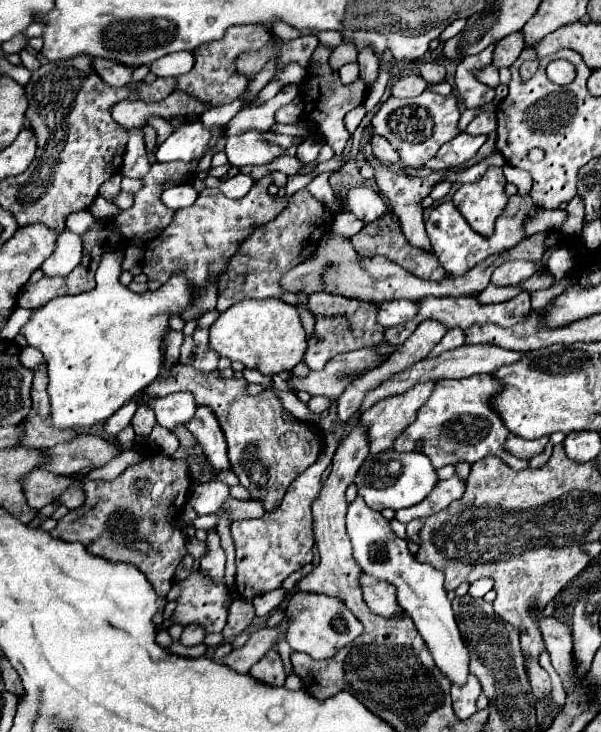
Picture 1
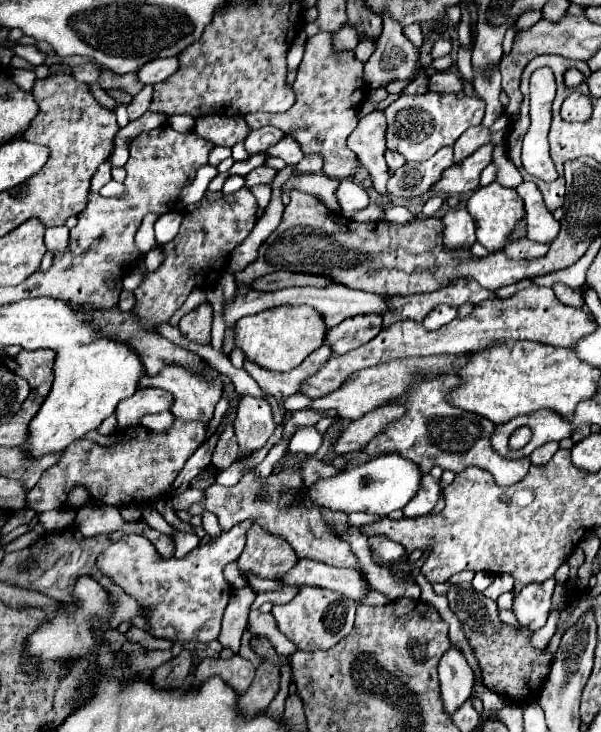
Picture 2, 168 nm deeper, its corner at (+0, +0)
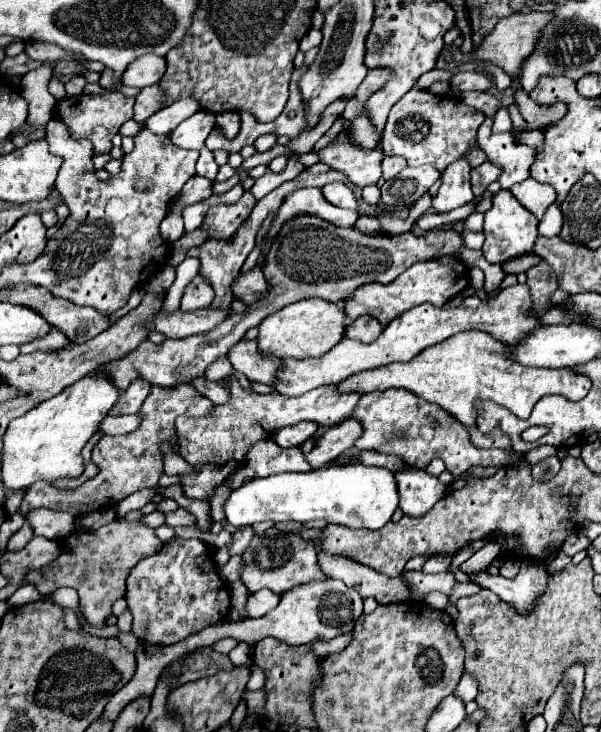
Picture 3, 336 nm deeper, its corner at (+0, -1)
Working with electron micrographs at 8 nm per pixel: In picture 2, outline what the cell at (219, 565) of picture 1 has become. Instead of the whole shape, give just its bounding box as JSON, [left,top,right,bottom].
[201,512,223,540]

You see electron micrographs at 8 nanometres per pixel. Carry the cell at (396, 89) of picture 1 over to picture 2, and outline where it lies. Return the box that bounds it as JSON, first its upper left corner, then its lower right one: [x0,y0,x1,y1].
[427,72,463,94]

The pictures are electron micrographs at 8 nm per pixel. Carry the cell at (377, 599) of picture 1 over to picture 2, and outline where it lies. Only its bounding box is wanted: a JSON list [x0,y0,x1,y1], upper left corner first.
[281,560,369,602]

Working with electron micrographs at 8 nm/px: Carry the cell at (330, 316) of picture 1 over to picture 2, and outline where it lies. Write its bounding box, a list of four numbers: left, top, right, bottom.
[325,316,381,354]

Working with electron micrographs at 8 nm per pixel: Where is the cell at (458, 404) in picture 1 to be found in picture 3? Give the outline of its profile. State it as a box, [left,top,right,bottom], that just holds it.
[351,389,519,477]

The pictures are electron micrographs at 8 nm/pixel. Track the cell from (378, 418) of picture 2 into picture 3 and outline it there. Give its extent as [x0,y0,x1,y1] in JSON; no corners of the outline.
[305,419,363,469]

